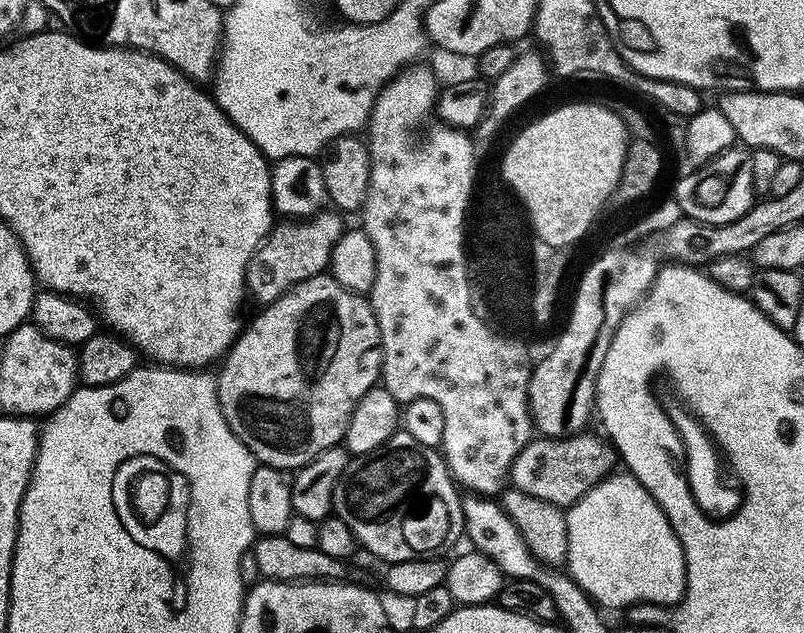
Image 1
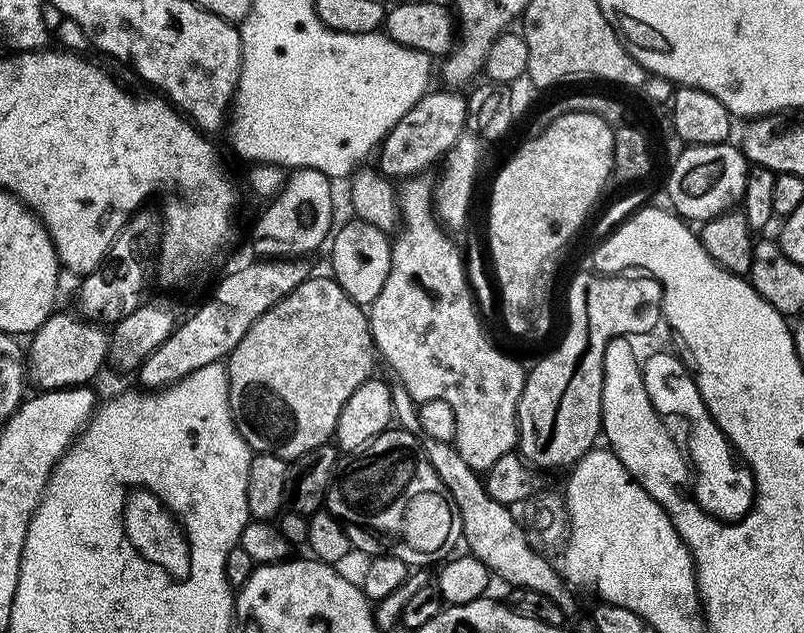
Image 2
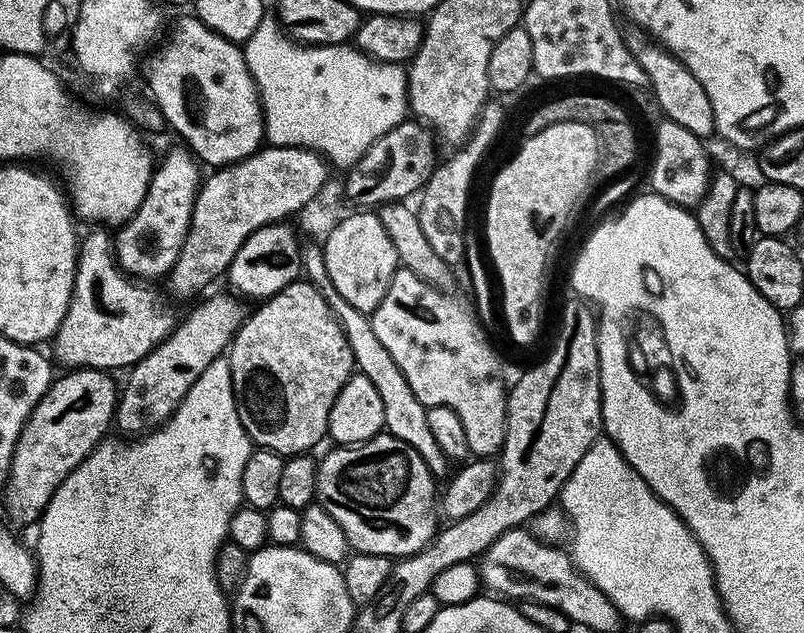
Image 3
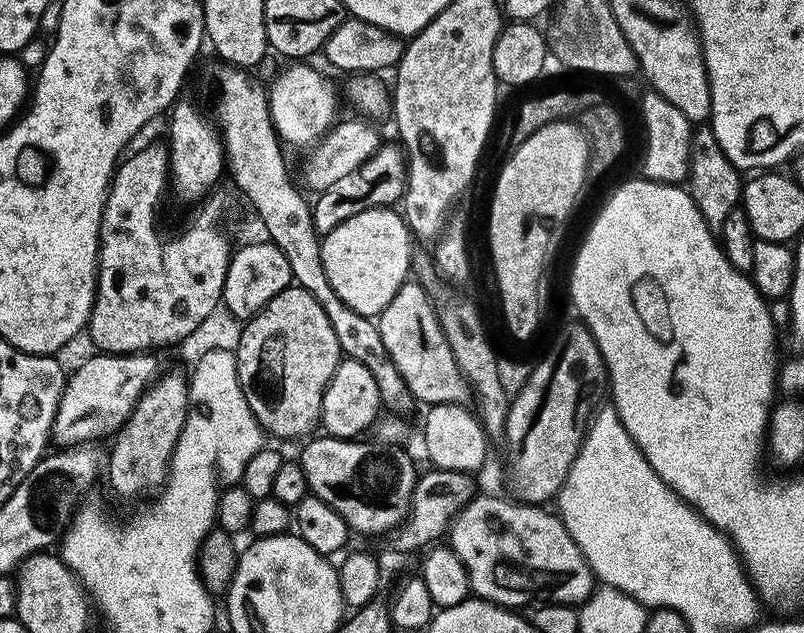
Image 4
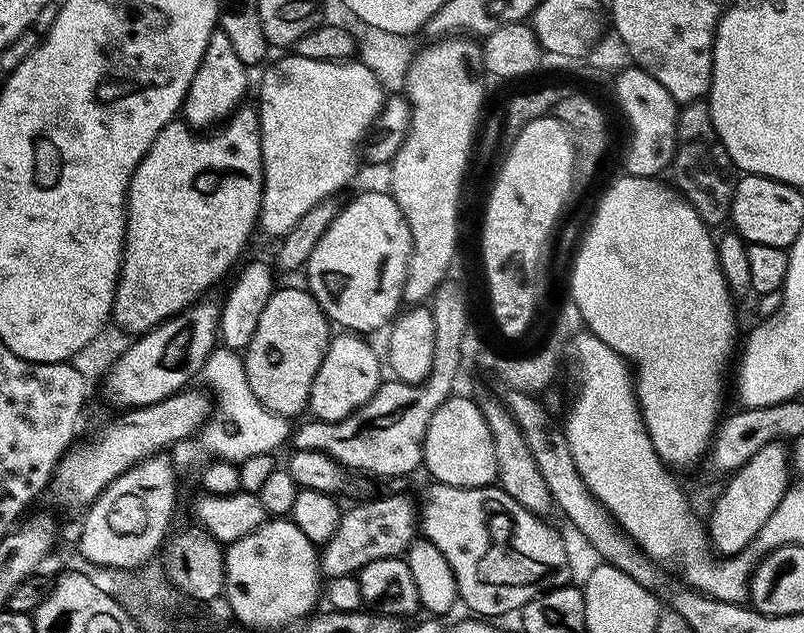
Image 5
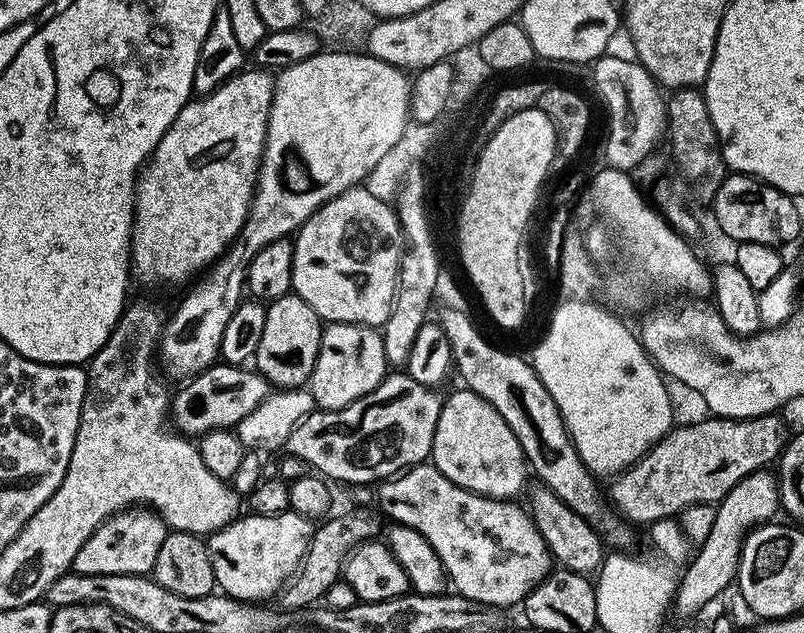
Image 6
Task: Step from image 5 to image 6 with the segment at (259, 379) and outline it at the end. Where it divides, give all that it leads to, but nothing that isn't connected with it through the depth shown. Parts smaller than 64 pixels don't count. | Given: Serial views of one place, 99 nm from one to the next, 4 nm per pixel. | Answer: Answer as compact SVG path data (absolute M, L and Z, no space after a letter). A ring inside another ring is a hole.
M289 294L271 301L266 308L266 326L254 357L255 371L262 373L273 389L307 385L320 349L322 321L301 296Z

